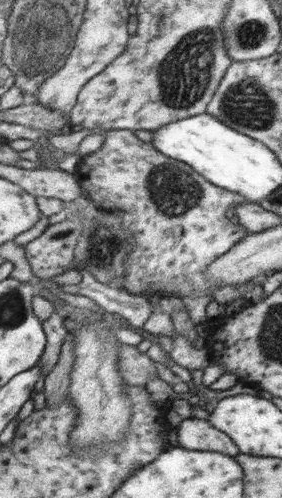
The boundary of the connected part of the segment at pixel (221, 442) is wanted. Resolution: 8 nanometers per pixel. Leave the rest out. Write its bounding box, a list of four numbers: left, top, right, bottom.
[176,419,241,457]

